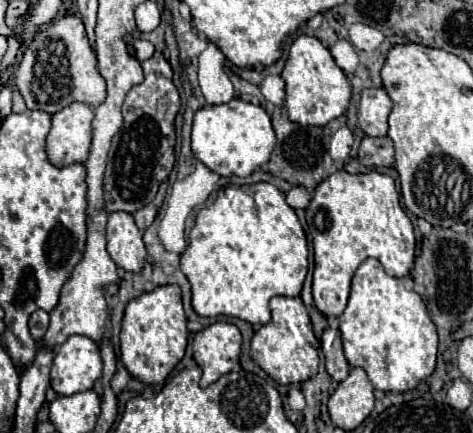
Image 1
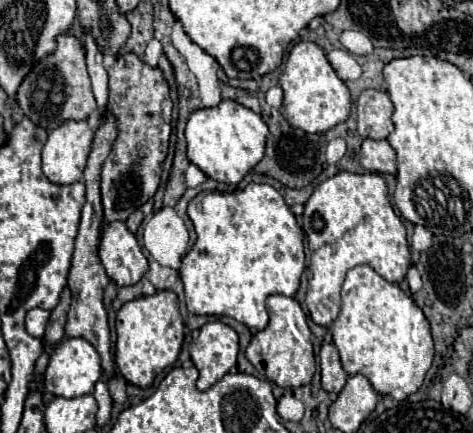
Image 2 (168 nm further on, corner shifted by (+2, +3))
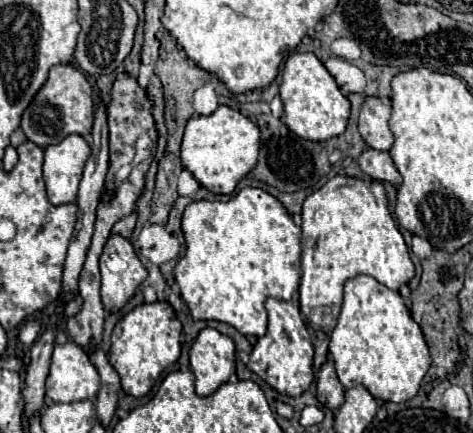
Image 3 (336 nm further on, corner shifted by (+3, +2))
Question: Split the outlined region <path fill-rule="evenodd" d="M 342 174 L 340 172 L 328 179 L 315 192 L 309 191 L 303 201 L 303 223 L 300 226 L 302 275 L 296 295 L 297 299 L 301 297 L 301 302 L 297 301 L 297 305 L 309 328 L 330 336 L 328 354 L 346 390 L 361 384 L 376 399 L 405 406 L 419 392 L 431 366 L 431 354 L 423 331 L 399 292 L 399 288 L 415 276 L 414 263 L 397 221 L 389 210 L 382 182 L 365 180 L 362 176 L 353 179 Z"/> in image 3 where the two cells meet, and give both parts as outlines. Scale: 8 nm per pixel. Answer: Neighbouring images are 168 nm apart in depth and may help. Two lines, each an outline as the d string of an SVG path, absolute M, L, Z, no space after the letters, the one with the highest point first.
M343 172L328 179L320 189L309 191L302 204L302 275L297 299L309 328L330 336L340 315L347 279L368 274L392 291L415 276L409 249L389 210L382 182L345 177Z
M368 274L347 279L344 284L340 315L332 333L328 354L335 365L337 376L347 390L355 385L364 385L378 400L403 404L417 395L421 383L431 366L431 354L421 327L414 321L411 310L405 305L404 297L398 291L388 289Z

